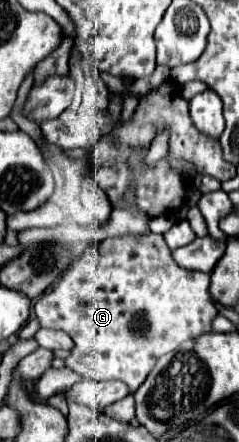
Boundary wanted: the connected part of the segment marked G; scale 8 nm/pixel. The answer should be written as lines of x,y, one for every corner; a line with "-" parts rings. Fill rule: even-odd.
124,235
118,239
104,239
84,257
72,259
58,285
36,301
34,311
42,327
62,329
74,339
74,353
66,359
66,367
94,381
122,381
130,387
130,393
134,393
164,353
174,351
182,341
212,331
212,321
218,311
210,301
208,285
210,273
186,271
174,263
172,251
166,247
162,235

